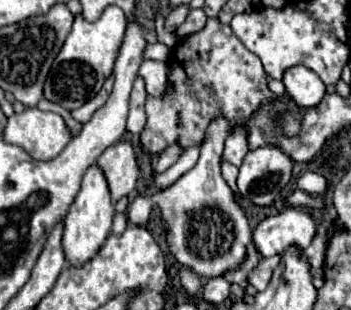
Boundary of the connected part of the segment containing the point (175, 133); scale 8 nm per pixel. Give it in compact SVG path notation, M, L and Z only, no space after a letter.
M207 19L207 25L199 33L181 39L177 47L171 51L169 65L171 65L169 93L161 99L147 97L147 105L145 105L147 125L141 133L141 145L145 151L165 151L177 139L185 149L195 143L203 143L205 129L213 117L223 115L231 121L231 125L233 123L243 125L259 109L261 103L275 97L267 87L261 59L255 53L249 53L249 49L245 49L245 45L237 41L229 25L221 25L217 19Z

